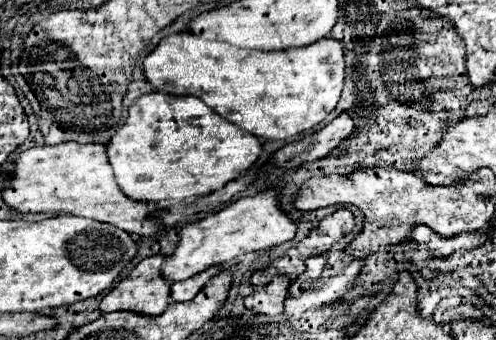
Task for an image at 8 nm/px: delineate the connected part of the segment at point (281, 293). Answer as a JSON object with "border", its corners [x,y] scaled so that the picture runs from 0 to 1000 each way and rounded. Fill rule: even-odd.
{"border":[[[563,809],[542,838],[514,844],[514,862],[494,874],[494,903],[514,921],[567,926],[571,885],[583,868],[583,838],[587,838],[587,821],[579,809]]]}

